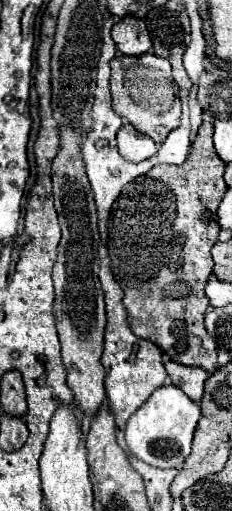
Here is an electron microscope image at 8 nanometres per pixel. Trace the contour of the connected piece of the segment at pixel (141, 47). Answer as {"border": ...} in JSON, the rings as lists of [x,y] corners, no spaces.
{"border":[[[125,16],[113,26],[113,40],[117,44],[117,50],[127,56],[139,56],[151,48],[147,26],[135,16]]]}

